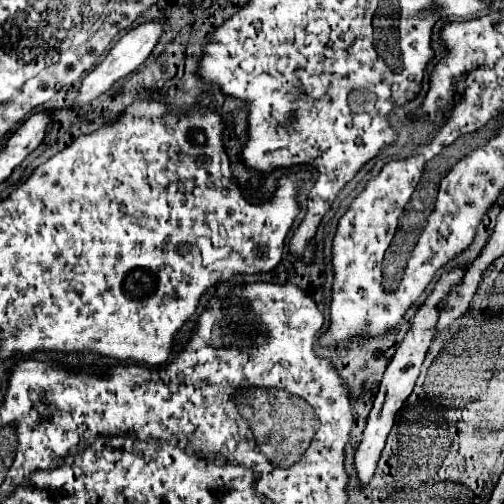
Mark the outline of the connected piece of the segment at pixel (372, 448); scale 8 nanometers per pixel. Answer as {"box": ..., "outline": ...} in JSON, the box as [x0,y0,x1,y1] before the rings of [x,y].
{"box":[355,266,467,486],"outline":[[[457,266],[449,272],[443,272],[441,278],[437,280],[433,292],[425,298],[425,302],[419,306],[415,318],[413,318],[413,324],[411,328],[407,330],[405,338],[401,340],[401,346],[397,348],[395,356],[391,358],[387,370],[385,370],[385,376],[381,380],[381,386],[379,386],[379,392],[375,396],[375,402],[373,402],[373,408],[371,408],[371,414],[367,418],[367,428],[363,432],[363,440],[357,448],[357,454],[355,454],[355,468],[357,468],[357,474],[359,474],[359,480],[361,480],[361,486],[367,486],[375,468],[377,468],[377,460],[381,456],[381,450],[385,446],[385,440],[387,440],[387,434],[389,430],[393,428],[395,424],[395,416],[399,414],[399,410],[403,408],[405,400],[409,398],[409,394],[413,392],[413,386],[417,382],[417,376],[419,376],[419,368],[425,360],[425,354],[429,350],[429,346],[433,344],[433,338],[437,336],[437,312],[441,310],[441,306],[447,302],[447,292],[449,288],[453,286],[459,286],[463,282],[463,276],[467,272],[467,266]]]}

